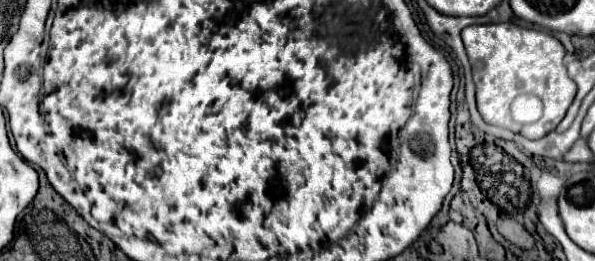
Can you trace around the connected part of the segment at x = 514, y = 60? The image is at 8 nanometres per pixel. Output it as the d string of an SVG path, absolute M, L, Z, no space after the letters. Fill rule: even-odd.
M511 22L491 24L491 30L487 34L487 26L483 24L483 26L467 26L463 30L463 44L465 44L467 56L469 56L471 68L473 68L473 82L475 82L475 88L477 88L477 110L479 110L479 114L485 122L513 130L513 132L519 132L521 136L527 136L531 140L543 138L547 132L555 130L555 126L565 116L567 108L571 106L571 102L575 98L575 82L569 80L569 76L567 76L567 68L565 68L565 62L563 62L565 48L553 34L543 32L543 30L535 30L535 28L523 28L523 26L517 26L517 24L511 24ZM549 92L551 92L551 100L541 100L543 102L543 116L537 122L519 126L519 122L515 122L511 118L509 106L519 94L537 96L537 94L549 94Z

